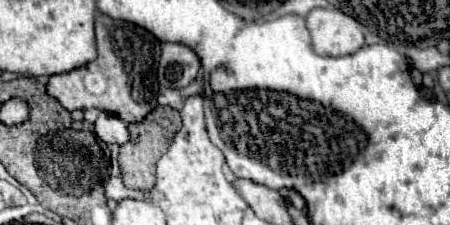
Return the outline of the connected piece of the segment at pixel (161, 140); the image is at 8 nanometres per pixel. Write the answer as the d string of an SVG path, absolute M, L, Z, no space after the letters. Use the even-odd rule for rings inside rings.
M156 107L154 111L150 111L144 117L144 121L128 125L130 141L120 147L120 157L118 157L122 179L124 179L126 187L138 189L138 191L150 191L154 187L154 183L156 183L156 177L154 177L156 163L162 157L162 153L170 147L170 143L172 143L180 125L182 125L180 115L178 115L178 121L176 121L176 111L170 109L170 107Z

